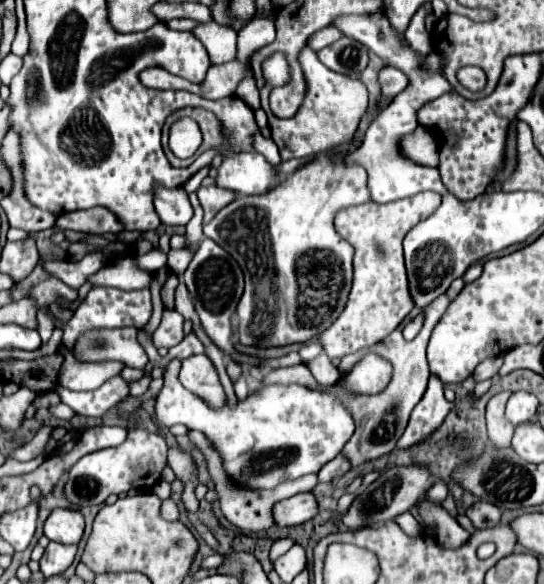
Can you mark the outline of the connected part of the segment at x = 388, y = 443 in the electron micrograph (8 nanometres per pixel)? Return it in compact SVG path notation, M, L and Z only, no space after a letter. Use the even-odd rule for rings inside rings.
M441 294L441 298L437 298L435 302L431 302L425 308L425 324L423 324L423 330L419 332L419 336L415 340L405 342L401 338L401 332L395 330L381 344L369 348L367 354L377 354L377 356L381 356L383 360L387 360L393 366L393 376L391 376L385 390L381 390L375 396L365 396L365 394L349 396L341 388L341 398L347 402L347 410L355 418L353 440L349 440L345 444L345 448L343 448L343 454L349 458L351 466L359 466L359 464L363 464L367 460L379 458L379 456L389 454L391 450L395 450L397 440L401 438L403 430L407 428L411 410L417 406L417 402L425 394L427 380L429 380L429 366L427 366L427 358L425 358L425 348L427 348L431 330L441 320L447 306L449 306L449 298L445 294Z

